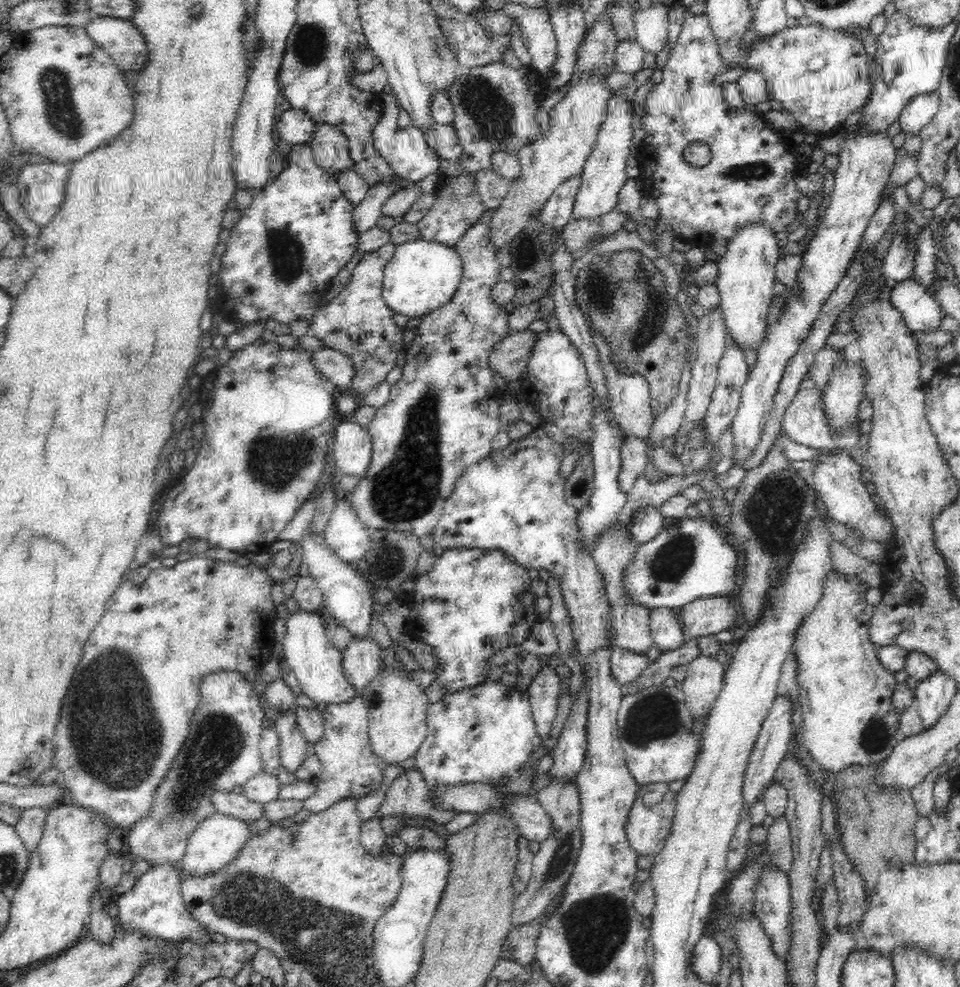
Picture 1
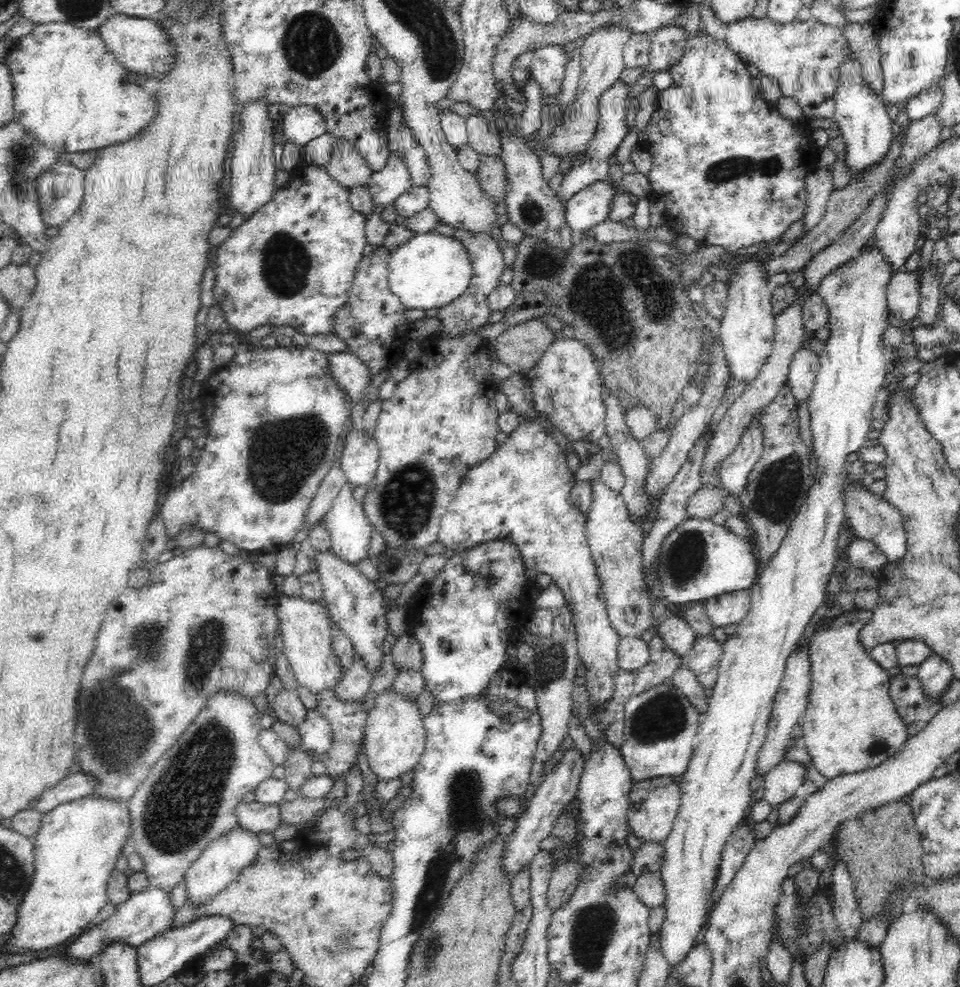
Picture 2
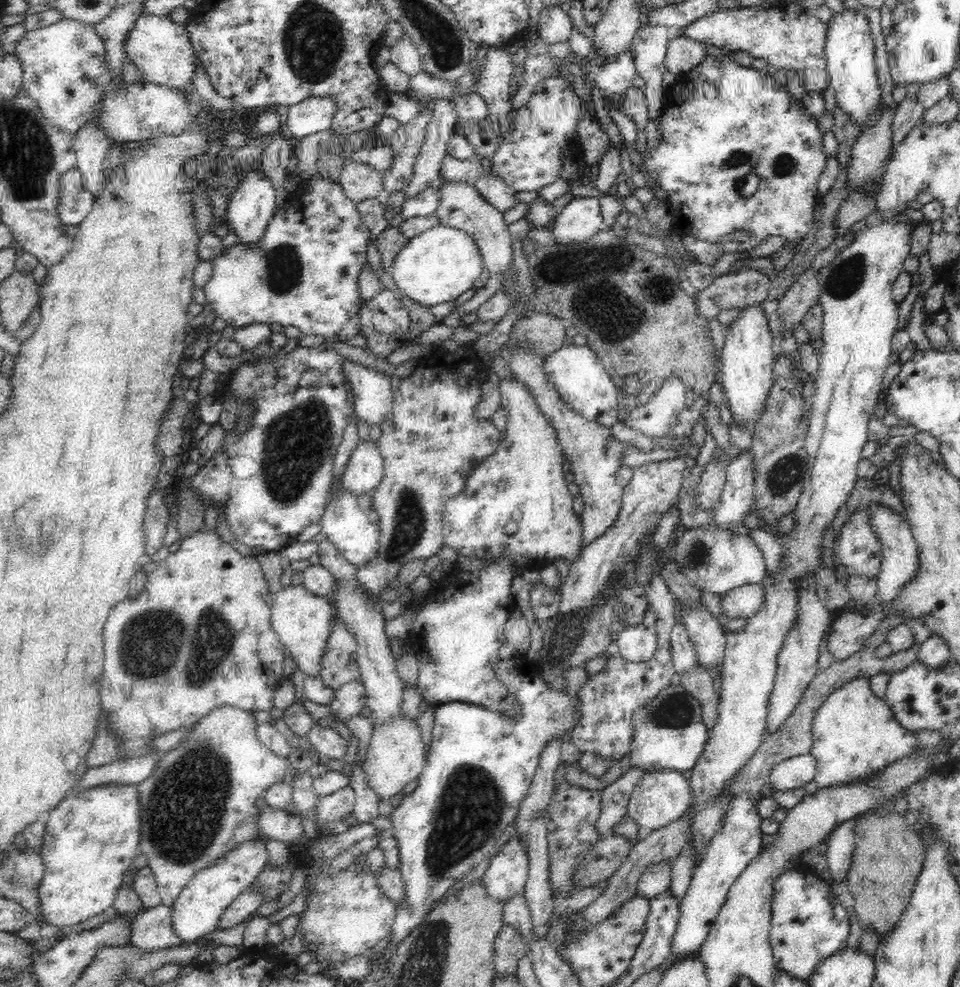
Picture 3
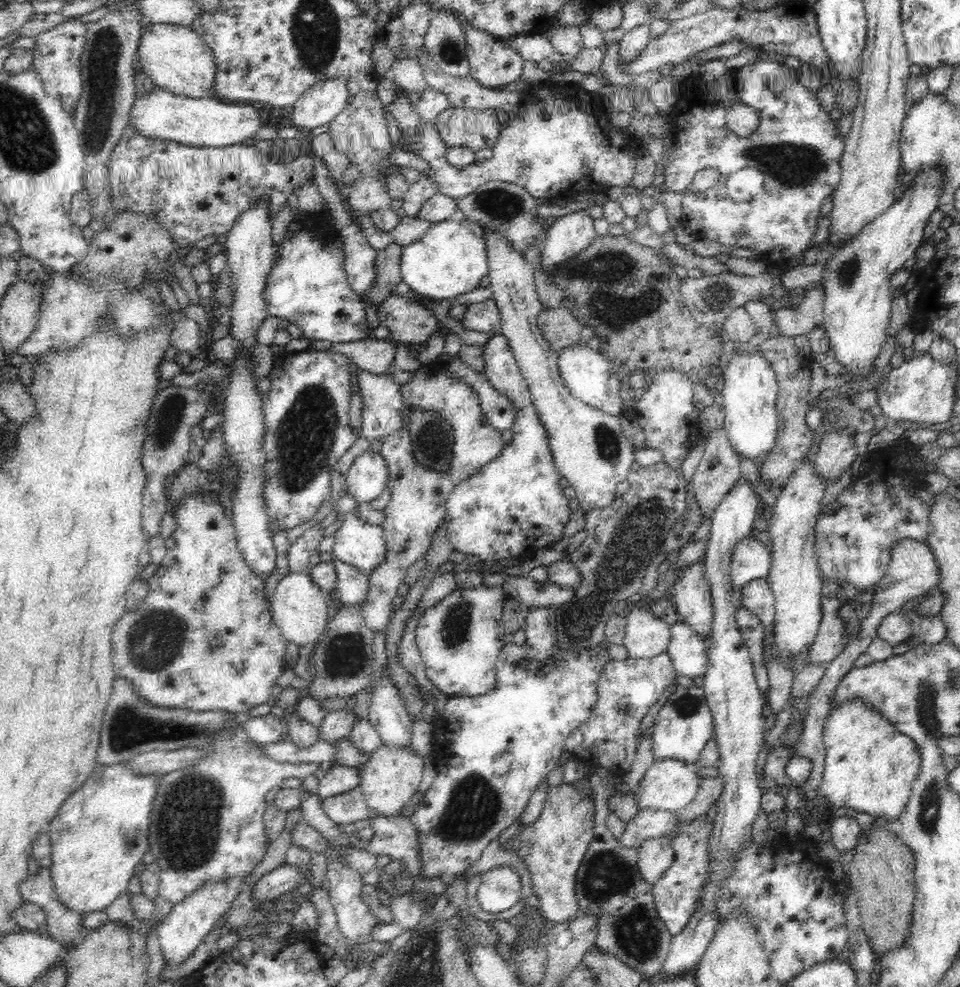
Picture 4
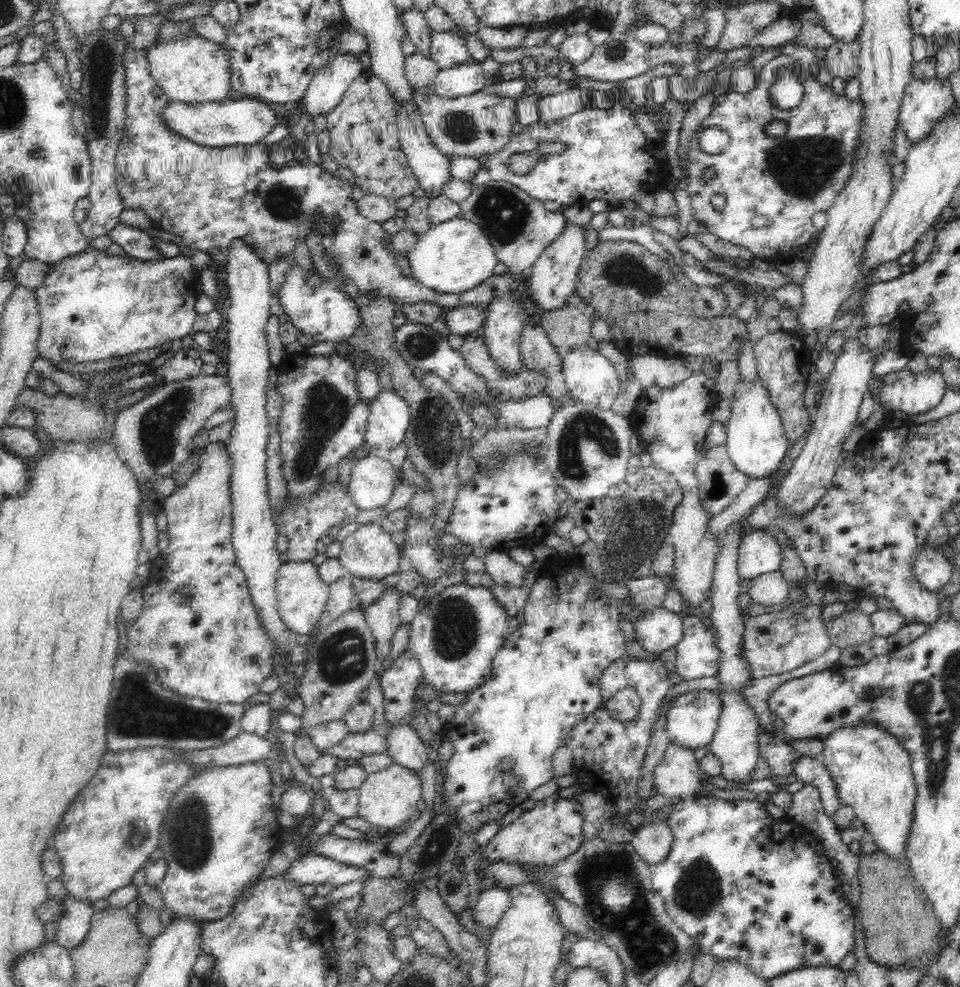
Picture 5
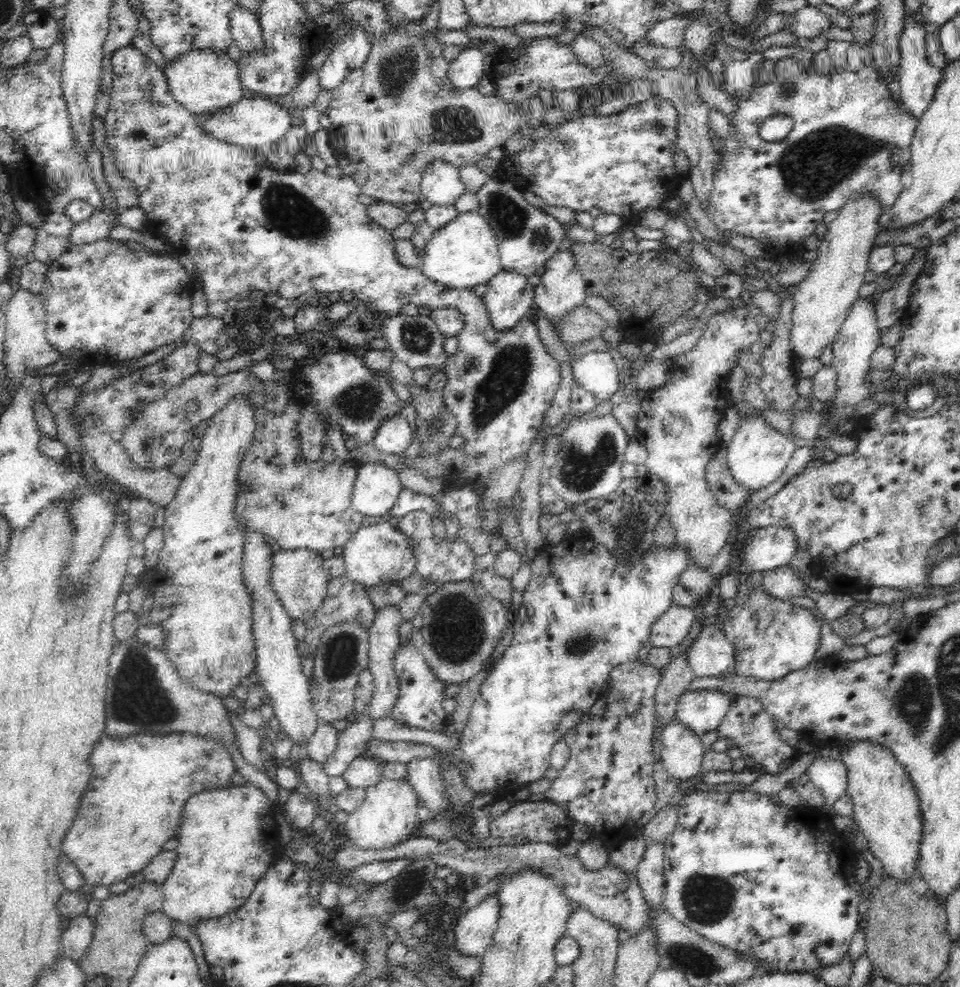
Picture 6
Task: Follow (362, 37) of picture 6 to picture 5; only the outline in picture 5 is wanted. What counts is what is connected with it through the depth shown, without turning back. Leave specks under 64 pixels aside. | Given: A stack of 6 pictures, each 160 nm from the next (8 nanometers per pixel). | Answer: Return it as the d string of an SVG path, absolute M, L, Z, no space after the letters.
M354 53L333 56L313 77L303 97L305 110L314 118L340 104L350 83L362 75L362 63Z

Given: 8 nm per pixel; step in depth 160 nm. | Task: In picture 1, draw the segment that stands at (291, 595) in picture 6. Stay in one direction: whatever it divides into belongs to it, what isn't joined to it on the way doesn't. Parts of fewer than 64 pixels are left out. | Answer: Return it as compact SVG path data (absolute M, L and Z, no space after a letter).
M301 609L296 614L290 614L286 620L286 635L281 640L281 643L282 658L280 661L282 662L282 666L292 669L300 684L301 692L306 694L314 702L328 706L332 703L351 701L356 695L362 694L362 692L354 690L354 687L344 677L344 668L342 667L343 653L330 643L326 626L324 626L322 618L315 612L307 612Z

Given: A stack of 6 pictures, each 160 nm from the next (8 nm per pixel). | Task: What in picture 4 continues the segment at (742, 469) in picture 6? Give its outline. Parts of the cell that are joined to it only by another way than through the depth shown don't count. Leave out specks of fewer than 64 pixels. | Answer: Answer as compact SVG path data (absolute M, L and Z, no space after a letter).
M758 348L752 352L734 351L724 370L721 376L724 381L721 396L726 436L736 454L759 463L768 452L772 452L778 434L775 406L778 385L775 372Z

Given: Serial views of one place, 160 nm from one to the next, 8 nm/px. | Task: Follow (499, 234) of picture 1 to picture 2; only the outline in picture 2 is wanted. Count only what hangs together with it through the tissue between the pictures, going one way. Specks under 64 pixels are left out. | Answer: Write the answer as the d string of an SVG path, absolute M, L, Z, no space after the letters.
M604 25L591 32L581 47L581 74L577 86L577 97L571 108L574 110L572 116L564 116L565 122L556 126L554 134L549 137L549 145L544 146L544 152L557 155L561 159L580 157L580 153L586 152L590 140L598 130L599 96L610 88L620 78L624 70L623 48L634 31L620 25Z

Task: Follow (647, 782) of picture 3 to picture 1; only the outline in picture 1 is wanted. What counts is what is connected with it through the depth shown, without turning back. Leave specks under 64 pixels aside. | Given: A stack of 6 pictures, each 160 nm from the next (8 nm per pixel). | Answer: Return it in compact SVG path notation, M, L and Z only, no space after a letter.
M666 783L639 785L625 831L630 846L643 862L649 862L663 849L673 825L676 799L677 794Z

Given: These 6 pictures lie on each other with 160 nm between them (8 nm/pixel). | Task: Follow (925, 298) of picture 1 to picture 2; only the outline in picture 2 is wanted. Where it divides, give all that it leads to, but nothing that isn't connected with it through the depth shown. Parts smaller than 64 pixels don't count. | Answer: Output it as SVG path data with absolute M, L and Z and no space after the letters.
M896 271L886 288L888 309L894 319L906 320L915 323L919 311L921 292L918 271Z

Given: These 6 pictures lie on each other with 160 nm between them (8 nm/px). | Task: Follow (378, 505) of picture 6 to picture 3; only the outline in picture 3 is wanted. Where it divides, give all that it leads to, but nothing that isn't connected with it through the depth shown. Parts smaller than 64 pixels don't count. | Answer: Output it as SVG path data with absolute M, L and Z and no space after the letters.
M360 441L354 448L341 478L344 490L355 494L371 495L384 476L384 463L377 443Z

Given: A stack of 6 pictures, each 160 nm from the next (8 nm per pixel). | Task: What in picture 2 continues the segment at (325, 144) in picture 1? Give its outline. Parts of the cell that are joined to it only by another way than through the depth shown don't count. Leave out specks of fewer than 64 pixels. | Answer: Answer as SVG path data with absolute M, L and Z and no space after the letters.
M337 138L333 156L325 168L335 182L348 190L356 186L367 186L373 173L352 142L344 138Z

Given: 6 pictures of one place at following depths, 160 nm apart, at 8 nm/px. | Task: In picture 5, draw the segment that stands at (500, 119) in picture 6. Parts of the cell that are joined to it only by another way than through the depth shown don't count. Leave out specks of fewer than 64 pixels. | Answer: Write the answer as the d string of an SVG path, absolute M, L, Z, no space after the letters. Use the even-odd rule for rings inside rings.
M373 76L355 78L344 91L340 104L327 114L328 131L330 131L330 150L327 153L340 167L348 168L356 178L356 186L365 194L374 194L388 199L397 200L412 195L419 181L407 162L406 154L400 147L397 116L398 101L390 95L388 85L382 79ZM412 86L411 89L428 137L439 152L450 160L457 157L479 160L482 156L498 153L514 135L512 131L518 123L516 99L502 98L484 91L455 99L428 94L426 87Z

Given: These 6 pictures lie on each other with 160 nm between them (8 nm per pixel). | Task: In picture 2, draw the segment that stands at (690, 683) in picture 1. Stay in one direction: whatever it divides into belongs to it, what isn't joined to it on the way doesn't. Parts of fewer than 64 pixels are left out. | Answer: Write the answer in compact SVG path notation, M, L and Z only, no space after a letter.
M712 635L697 638L686 656L687 666L694 672L704 690L713 688L717 682L722 653L723 644Z

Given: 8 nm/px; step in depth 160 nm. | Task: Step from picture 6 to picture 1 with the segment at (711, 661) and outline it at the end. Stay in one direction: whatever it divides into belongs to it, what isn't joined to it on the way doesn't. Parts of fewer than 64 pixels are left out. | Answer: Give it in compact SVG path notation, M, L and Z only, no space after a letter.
M656 608L650 612L649 626L654 645L661 651L675 650L690 642L677 615L670 609Z

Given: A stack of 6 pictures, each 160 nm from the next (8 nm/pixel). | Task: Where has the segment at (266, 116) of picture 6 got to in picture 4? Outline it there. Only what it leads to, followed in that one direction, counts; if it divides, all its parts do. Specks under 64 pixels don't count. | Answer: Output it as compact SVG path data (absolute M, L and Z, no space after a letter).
M154 88L150 94L134 98L129 124L146 138L172 141L187 146L221 148L246 143L254 137L264 124L260 113L247 103L227 104L213 99L212 96L188 98Z

